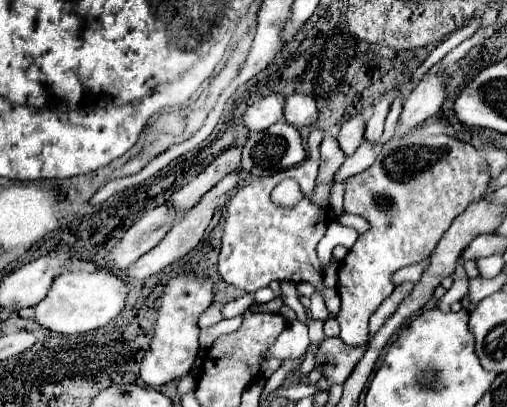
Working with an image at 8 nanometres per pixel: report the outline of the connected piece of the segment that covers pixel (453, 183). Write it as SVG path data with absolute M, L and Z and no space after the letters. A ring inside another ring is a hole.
M408 133L404 137L392 137L378 151L378 157L372 167L350 177L344 189L344 211L360 215L370 223L370 229L358 235L358 241L348 251L346 259L338 271L338 293L342 299L342 311L336 321L340 323L340 339L346 345L358 347L368 341L368 317L378 309L378 305L388 299L394 291L392 275L412 263L418 263L430 257L436 249L438 239L450 227L452 219L460 215L472 199L478 199L488 191L490 171L484 157L470 145L456 137L448 135L420 135Z

